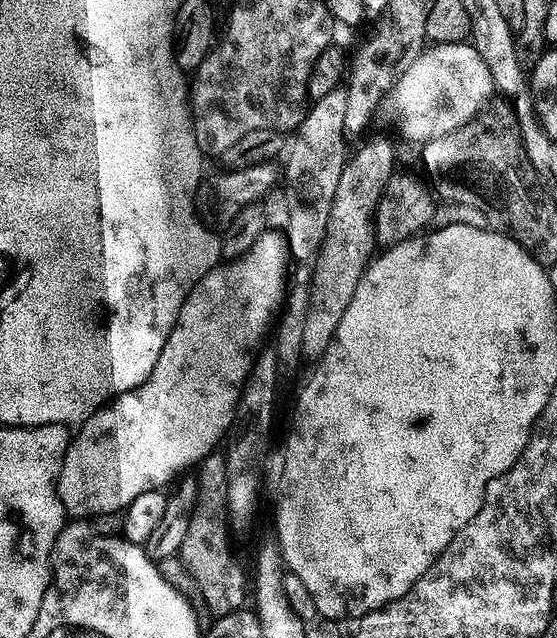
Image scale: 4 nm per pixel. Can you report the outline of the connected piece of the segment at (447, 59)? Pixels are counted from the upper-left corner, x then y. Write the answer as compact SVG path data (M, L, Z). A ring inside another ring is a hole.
M471 42L438 43L425 49L414 61L414 65L410 65L410 69L406 69L406 73L402 73L402 77L396 82L394 88L394 99L396 95L405 137L413 139L417 145L423 145L429 139L442 137L444 134L466 125L467 122L475 118L478 112L476 83L491 84L492 74L486 61L482 61L478 49L474 49Z

